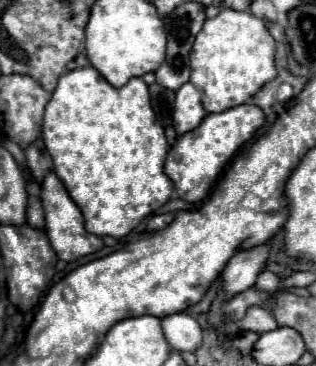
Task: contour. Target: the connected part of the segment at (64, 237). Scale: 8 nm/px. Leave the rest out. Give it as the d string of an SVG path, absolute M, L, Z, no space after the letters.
M52 170L44 176L44 182L42 182L42 206L44 206L44 212L46 212L46 234L48 234L50 244L52 244L54 252L58 254L60 260L72 262L72 260L82 258L86 254L92 254L92 252L96 252L96 250L100 250L104 246L102 238L86 232L80 208L68 196L68 192L62 186L60 178Z

